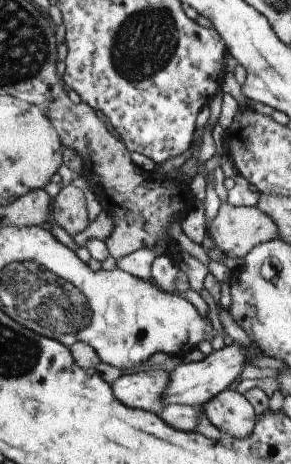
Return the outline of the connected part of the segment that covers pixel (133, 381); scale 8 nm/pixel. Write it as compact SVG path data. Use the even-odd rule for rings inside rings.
M140 368L133 372L123 373L111 385L113 395L121 403L153 413L161 413L165 409L163 393L169 385L167 369Z

